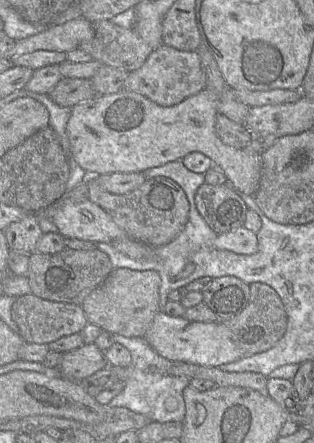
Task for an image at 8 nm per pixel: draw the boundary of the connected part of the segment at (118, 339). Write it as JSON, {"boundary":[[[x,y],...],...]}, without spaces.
{"boundary":[[[113,334],[113,338],[115,343],[123,345],[130,351],[132,362],[128,366],[127,377],[122,380],[124,382],[123,390],[107,406],[127,408],[146,416],[150,422],[161,424],[183,422],[186,413],[183,390],[189,385],[190,379],[185,376],[163,375],[172,361],[160,356],[144,337],[125,337]]]}

